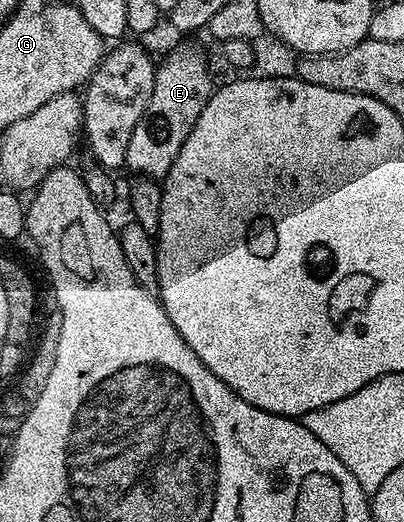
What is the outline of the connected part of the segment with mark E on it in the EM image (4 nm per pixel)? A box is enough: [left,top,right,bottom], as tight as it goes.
[124,48,214,178]

